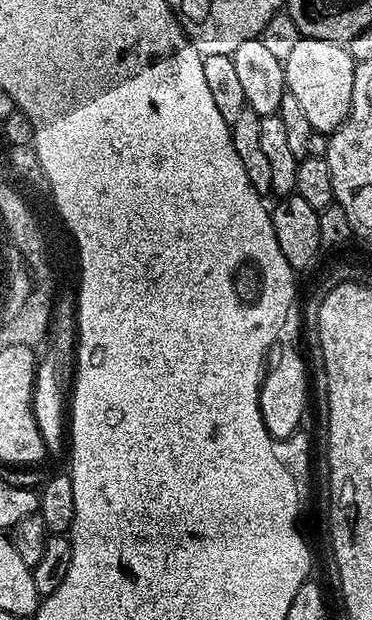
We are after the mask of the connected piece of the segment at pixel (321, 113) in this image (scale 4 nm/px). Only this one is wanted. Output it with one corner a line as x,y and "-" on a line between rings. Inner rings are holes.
301,37
283,63
287,92
298,99
310,127
317,133
331,135
347,119
354,95
356,62
347,48
338,41

